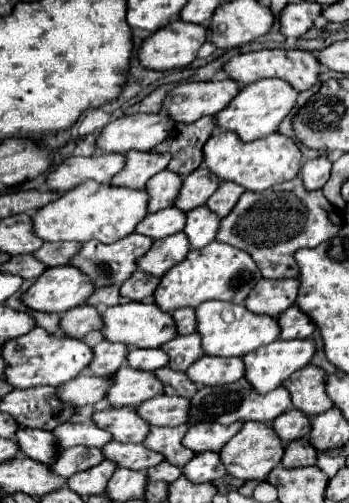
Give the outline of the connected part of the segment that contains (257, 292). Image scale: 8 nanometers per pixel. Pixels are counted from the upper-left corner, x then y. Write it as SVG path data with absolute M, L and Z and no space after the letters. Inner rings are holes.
M262 279L256 283L252 293L248 295L248 303L244 305L254 313L278 317L284 309L288 309L296 301L296 295L298 295L298 279Z

